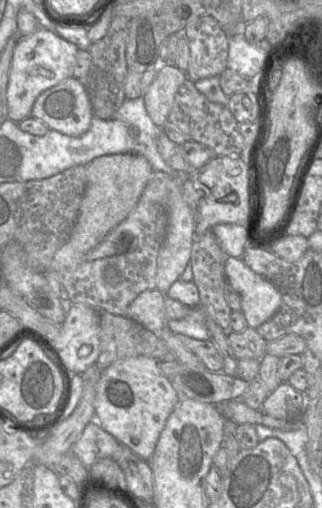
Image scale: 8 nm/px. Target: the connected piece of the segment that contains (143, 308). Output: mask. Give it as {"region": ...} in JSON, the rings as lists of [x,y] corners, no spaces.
{"region":[[[158,289],[141,292],[129,304],[126,316],[153,333],[159,332],[167,322],[164,294]]]}

